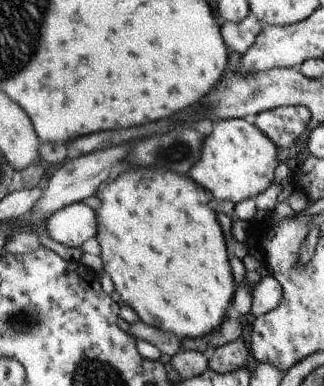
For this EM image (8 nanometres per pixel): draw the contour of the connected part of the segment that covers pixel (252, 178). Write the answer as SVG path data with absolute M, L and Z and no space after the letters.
M219 119L212 126L213 131L204 138L202 156L190 170L189 177L208 190L215 203L231 201L237 204L255 199L273 182L273 172L281 163L278 146L245 119Z

